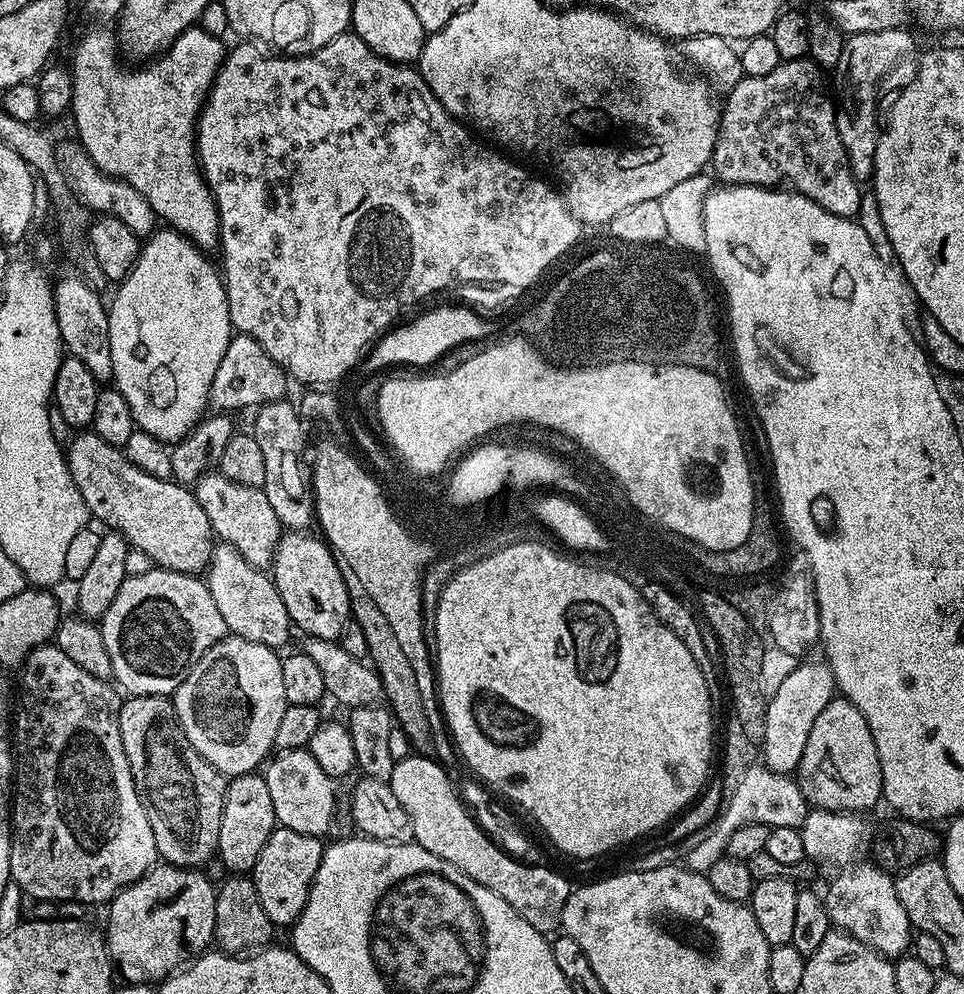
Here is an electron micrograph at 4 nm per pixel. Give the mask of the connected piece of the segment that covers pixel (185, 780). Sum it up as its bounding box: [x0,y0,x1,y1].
[120,696,228,869]

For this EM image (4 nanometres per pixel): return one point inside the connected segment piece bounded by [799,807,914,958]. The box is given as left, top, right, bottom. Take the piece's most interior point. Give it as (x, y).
(862, 900)

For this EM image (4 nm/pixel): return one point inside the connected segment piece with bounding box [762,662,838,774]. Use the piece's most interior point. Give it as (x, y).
(804, 693)

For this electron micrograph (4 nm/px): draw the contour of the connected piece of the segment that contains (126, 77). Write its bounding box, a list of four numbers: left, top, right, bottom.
[70,26,226,250]

